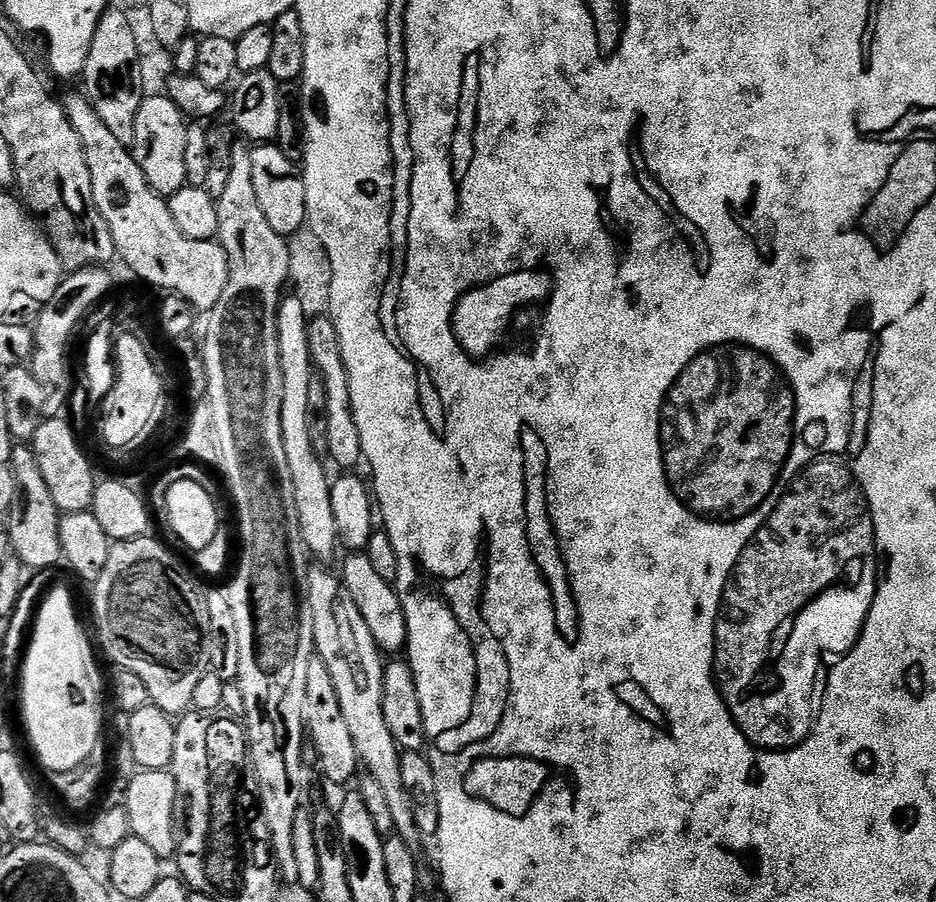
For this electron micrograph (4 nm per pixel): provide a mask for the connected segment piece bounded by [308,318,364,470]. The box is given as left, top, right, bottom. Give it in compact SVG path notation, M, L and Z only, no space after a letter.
M313 319L308 325L308 345L312 367L324 380L326 386L326 442L330 460L340 470L352 470L356 463L361 463L364 451L358 434L358 426L354 423L354 414L350 406L350 378L346 374L346 362L342 362L342 342L338 338L338 330L331 319Z

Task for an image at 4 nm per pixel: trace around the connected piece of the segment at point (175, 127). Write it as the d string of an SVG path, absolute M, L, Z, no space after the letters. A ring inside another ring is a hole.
M167 94L160 97L144 97L134 122L134 142L130 151L136 157L146 182L157 194L170 197L188 184L186 178L186 134L189 121Z

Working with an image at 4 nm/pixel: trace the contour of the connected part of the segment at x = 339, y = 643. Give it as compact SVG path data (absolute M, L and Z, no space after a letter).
M309 567L308 597L310 610L314 614L315 655L320 656L322 662L326 662L326 670L330 670L330 678L334 681L334 687L338 693L338 702L342 706L342 715L346 717L346 722L350 725L350 735L354 738L354 750L358 750L358 758L363 769L381 783L382 790L386 793L390 815L394 818L396 827L395 835L401 836L410 845L419 845L418 842L421 843L422 837L414 822L414 810L410 807L410 794L406 794L402 786L402 762L400 761L402 750L394 742L386 726L386 717L382 715L382 678L385 661L382 659L379 646L374 642L374 634L370 634L366 621L362 619L362 613L359 612L358 606L354 606L354 598L348 593L343 579L337 573L335 576L334 573L327 572L324 568Z

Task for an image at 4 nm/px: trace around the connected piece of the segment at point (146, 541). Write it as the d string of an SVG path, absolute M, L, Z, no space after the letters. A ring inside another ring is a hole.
M141 538L138 540L121 540L119 542L113 543L112 549L110 550L110 558L106 558L106 570L102 570L102 574L97 578L94 582L94 587L96 588L92 592L92 612L96 615L96 632L100 635L100 644L99 647L102 649L104 647L104 652L106 655L109 656L110 659L113 660L113 665L116 668L125 668L126 670L134 670L134 674L138 674L138 678L142 678L142 682L146 682L146 690L148 691L148 699L151 703L154 703L161 708L164 712L168 713L169 716L176 718L179 717L181 714L189 711L192 708L192 699L194 698L194 689L198 687L198 682L202 682L202 678L208 671L210 671L210 614L208 613L210 604L209 601L204 601L204 596L200 593L200 588L196 585L197 577L193 575L191 576L190 573L187 572L186 569L180 565L180 560L178 557L175 556L174 553L171 552L168 548L163 548L162 545L159 544L158 541L152 540L153 538Z

